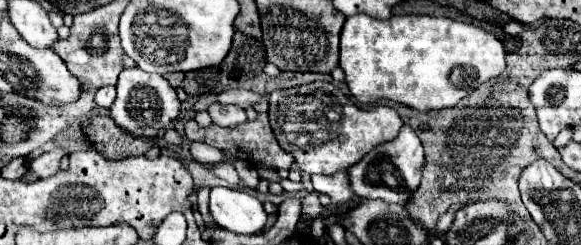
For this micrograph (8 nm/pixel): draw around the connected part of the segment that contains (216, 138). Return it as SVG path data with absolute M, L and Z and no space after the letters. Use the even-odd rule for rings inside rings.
M258 113L258 117L254 121L246 121L246 123L240 123L240 125L234 125L234 127L220 127L216 123L212 123L210 127L198 127L198 123L194 119L190 119L190 121L186 121L184 131L186 131L186 137L190 141L204 141L208 145L214 145L214 147L238 157L238 159L246 159L248 157L248 161L254 163L254 165L264 163L264 165L268 165L272 169L290 169L292 163L294 163L292 155L286 153L278 145L270 125L262 123L262 117L268 117L268 113Z

